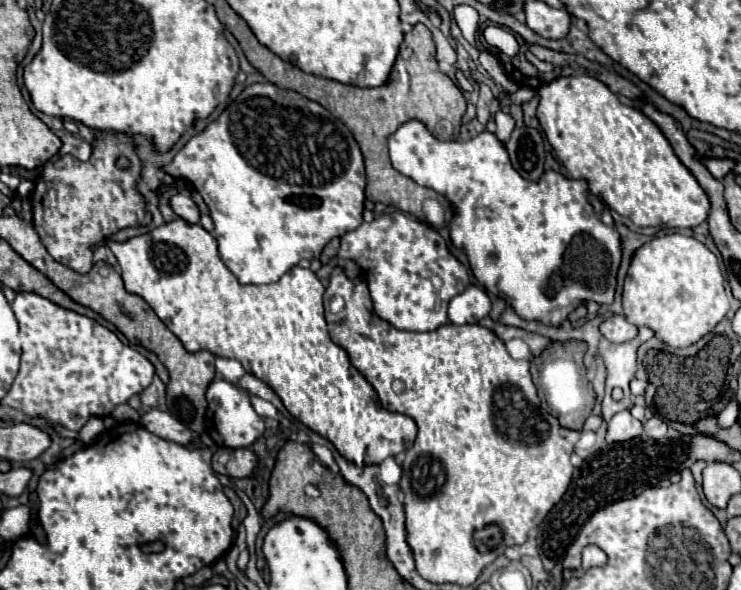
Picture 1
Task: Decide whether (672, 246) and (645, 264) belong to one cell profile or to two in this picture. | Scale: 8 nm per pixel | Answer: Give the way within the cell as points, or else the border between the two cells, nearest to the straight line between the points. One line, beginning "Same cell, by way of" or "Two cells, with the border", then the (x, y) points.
Same cell, by way of (660, 257)

